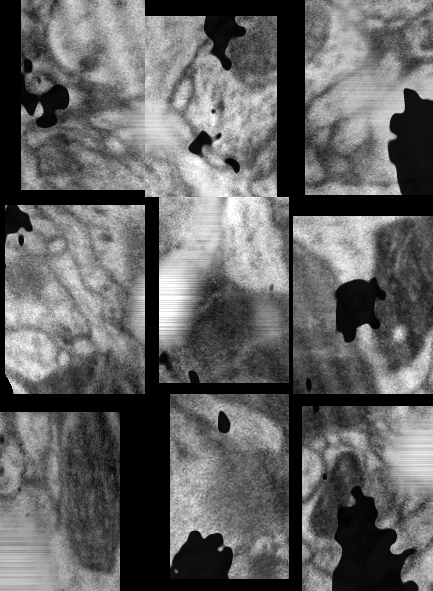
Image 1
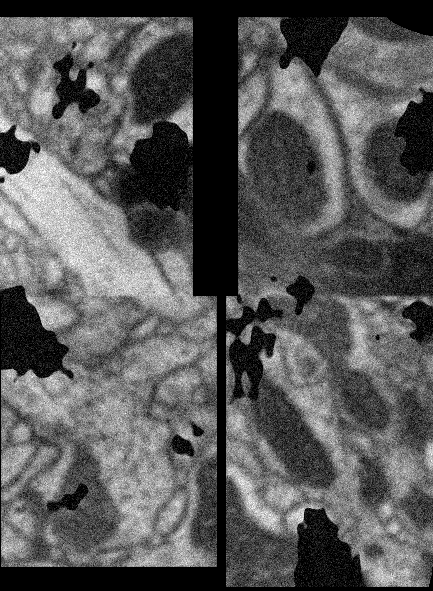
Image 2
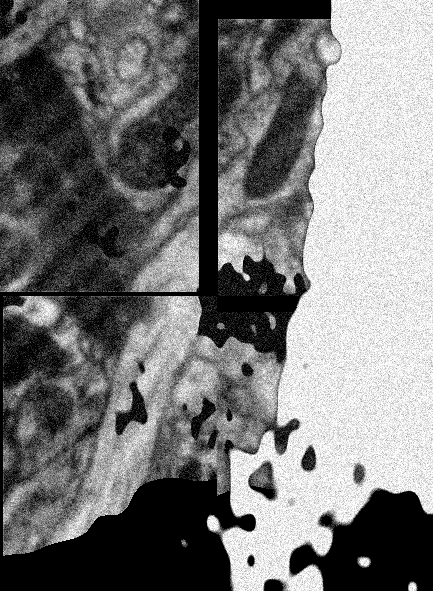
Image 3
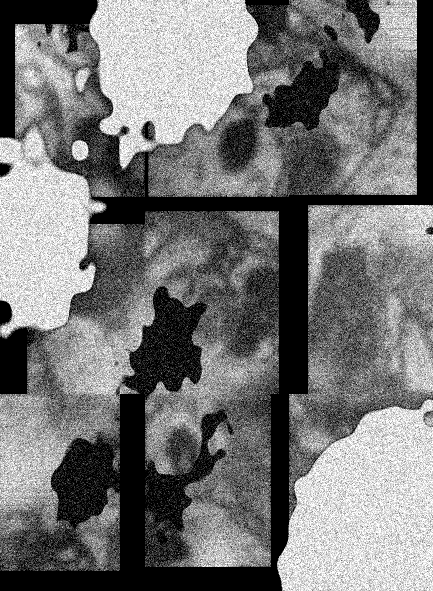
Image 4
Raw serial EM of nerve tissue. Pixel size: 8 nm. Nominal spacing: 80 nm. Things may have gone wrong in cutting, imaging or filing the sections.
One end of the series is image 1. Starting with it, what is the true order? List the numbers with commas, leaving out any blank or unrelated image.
1, 4, 3, 2

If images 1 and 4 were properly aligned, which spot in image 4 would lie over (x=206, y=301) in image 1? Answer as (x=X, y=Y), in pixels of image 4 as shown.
(x=127, y=309)

